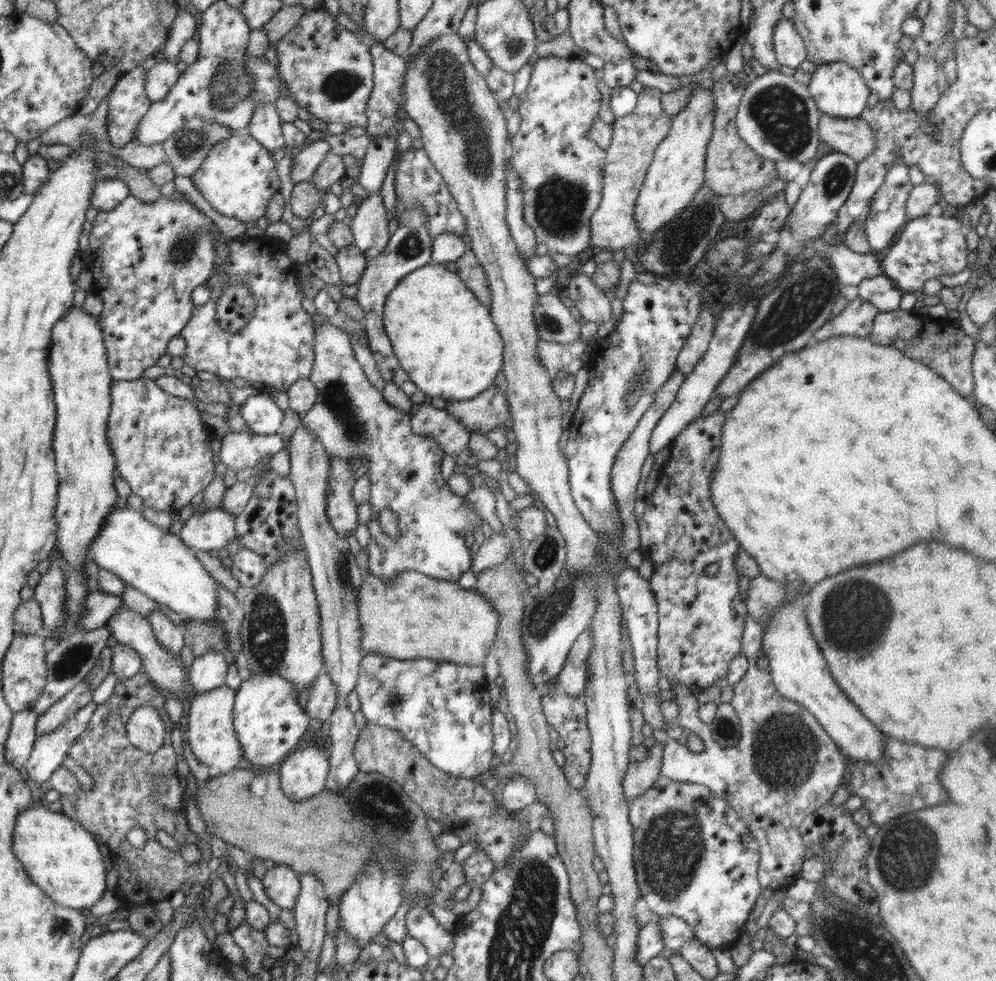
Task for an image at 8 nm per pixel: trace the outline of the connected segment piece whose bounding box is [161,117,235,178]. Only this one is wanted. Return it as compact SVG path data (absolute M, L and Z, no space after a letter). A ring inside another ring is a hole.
M194 117L185 123L184 128L176 130L161 146L175 174L191 178L210 150L218 142L235 134L219 122L200 117Z

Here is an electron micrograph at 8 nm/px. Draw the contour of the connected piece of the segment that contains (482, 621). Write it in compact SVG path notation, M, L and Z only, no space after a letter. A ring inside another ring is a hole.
M408 570L392 580L380 580L378 576L365 576L358 592L358 613L362 636L359 642L364 656L381 654L398 660L427 658L434 661L476 665L483 668L484 656L493 650L500 617L486 597L476 590L466 590L453 584Z

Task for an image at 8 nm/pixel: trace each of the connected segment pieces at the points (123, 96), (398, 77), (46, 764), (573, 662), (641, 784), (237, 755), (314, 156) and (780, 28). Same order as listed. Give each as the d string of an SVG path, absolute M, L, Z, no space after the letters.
M136 67L120 77L108 95L108 140L111 146L123 148L134 139L134 133L141 119L151 106L146 97L146 72Z
M369 42L370 56L374 64L374 88L366 106L366 117L368 117L368 126L366 126L366 133L368 137L381 136L386 137L388 131L398 125L398 109L400 109L400 102L402 102L402 94L400 88L402 87L403 77L406 71L406 59L392 53L389 49L384 47L383 43Z
M95 701L83 705L56 730L38 736L23 768L25 777L38 784L49 780L54 770L68 756L71 744L86 730L97 706Z
M587 628L578 638L569 650L566 662L558 675L559 687L571 697L576 697L582 702L583 692L588 686L587 662L591 646L593 645L593 636L591 630Z
M660 742L649 748L647 757L642 762L630 762L622 779L622 788L628 805L637 796L644 794L659 777L660 765L663 759L663 748Z
M225 684L222 687L199 693L191 702L187 727L188 744L194 756L209 767L209 776L223 775L235 769L243 758L243 750L233 727L233 704L236 690Z
M320 139L311 143L307 148L295 152L290 173L292 182L294 184L311 182L314 171L330 150L330 144Z
M782 17L774 27L773 45L778 63L789 68L800 68L807 58L804 41L794 28L793 22Z

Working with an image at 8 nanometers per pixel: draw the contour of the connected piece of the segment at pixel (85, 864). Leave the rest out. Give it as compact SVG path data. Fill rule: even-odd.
M45 804L28 807L18 814L17 818L12 833L12 850L15 857L24 865L30 880L59 905L79 911L84 908L90 910L90 907L94 906L107 890L106 868L98 849L100 844L78 822L58 812L51 812Z

